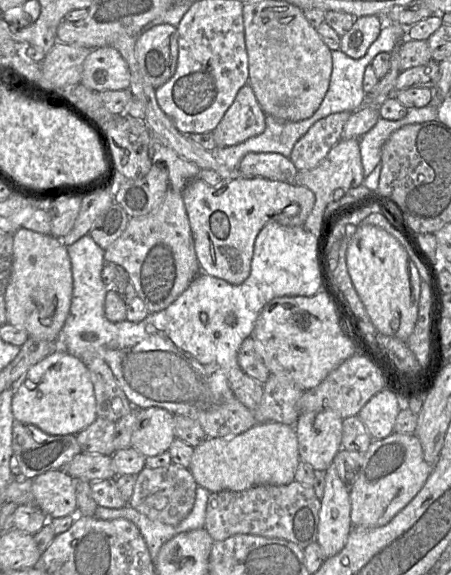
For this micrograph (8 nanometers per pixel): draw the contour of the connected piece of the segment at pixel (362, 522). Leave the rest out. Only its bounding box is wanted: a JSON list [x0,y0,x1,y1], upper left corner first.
[349,433,433,528]

